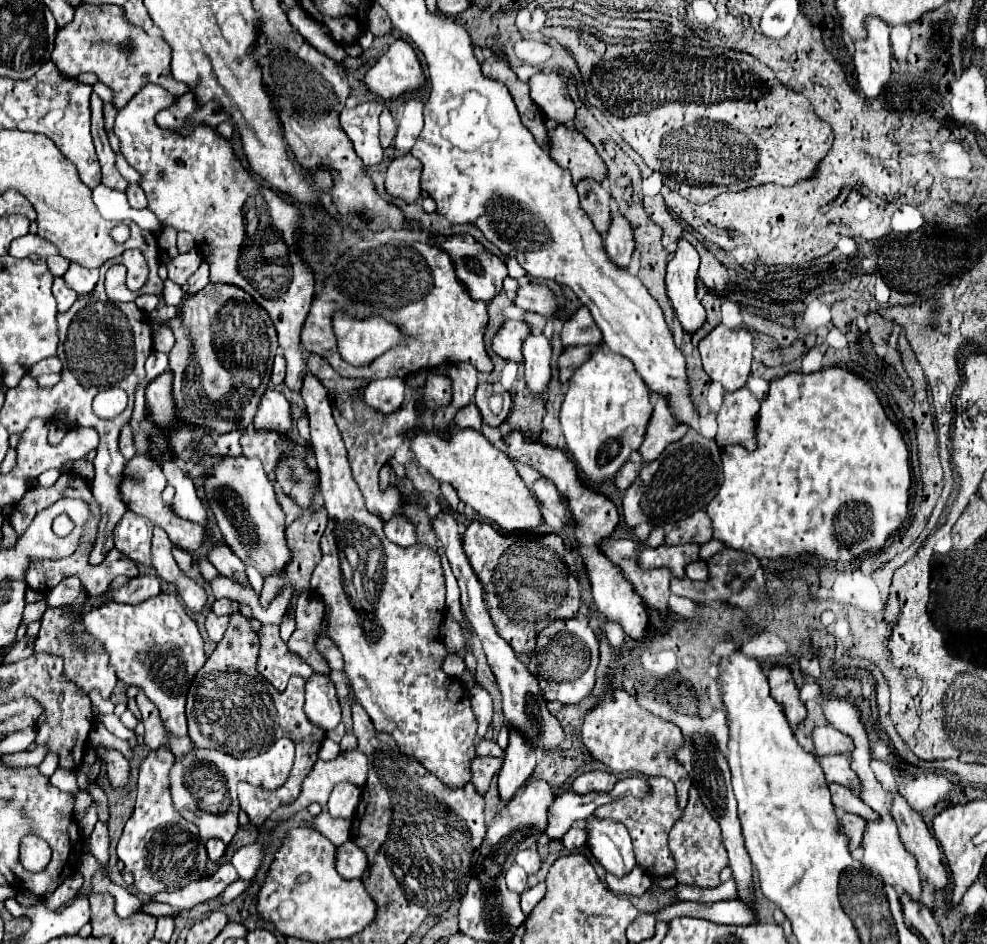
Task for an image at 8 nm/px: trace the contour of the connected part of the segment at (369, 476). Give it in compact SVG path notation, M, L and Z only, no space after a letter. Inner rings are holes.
M314 354L308 356L308 370L314 372L314 376L322 378L322 382L324 382L328 394L330 394L334 418L336 418L336 424L338 424L338 428L342 432L342 438L346 442L350 468L352 468L354 480L358 482L358 486L360 486L360 490L362 490L362 494L366 498L368 510L372 514L378 514L384 522L388 522L398 510L402 510L404 500L402 500L402 492L392 484L388 486L386 492L380 492L380 488L378 488L378 472L386 464L386 460L390 456L394 456L394 452L402 444L406 432L410 432L412 428L418 428L418 426L426 426L428 432L432 430L436 410L450 406L452 380L448 380L446 376L436 374L436 370L430 370L426 386L420 392L412 392L412 394L408 392L406 408L400 408L394 414L382 414L382 412L370 410L368 406L362 406L362 402L354 402L350 398L356 390L362 390L368 384L366 380L346 380L346 378L338 376L328 362L322 362L322 358L314 356ZM418 400L424 400L424 414L422 416L418 416L418 412L416 412L416 402Z

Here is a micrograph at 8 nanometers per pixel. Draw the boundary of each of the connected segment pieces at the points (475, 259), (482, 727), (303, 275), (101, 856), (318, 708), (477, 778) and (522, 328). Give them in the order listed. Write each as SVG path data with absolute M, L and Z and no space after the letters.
M438 236L438 244L448 250L450 258L454 258L454 264L456 264L456 270L458 270L458 278L462 278L462 282L466 284L466 290L468 294L474 298L474 300L484 300L484 302L490 302L500 290L502 290L502 282L504 278L508 276L508 270L506 270L506 264L502 258L490 254L480 242L476 242L472 236Z
M475 685L469 690L473 712L477 718L478 728L475 738L475 747L484 737L490 727L493 715L493 701L491 696L480 685Z
M150 84L144 86L124 108L118 110L114 134L120 140L120 152L128 160L128 164L142 174L140 186L146 190L150 210L160 218L160 222L176 230L194 234L202 258L210 262L210 282L240 286L248 290L248 294L252 294L252 298L256 298L262 308L266 308L278 330L280 346L284 348L284 358L288 366L284 382L288 388L300 390L304 366L304 354L300 350L300 332L314 298L314 276L310 268L300 260L294 246L294 232L298 230L298 210L286 204L270 188L252 180L250 174L236 160L230 142L218 138L214 128L196 126L194 132L188 136L158 128L154 122L154 114L166 108L170 102L174 102L172 94L168 94L160 86Z
M96 822L94 832L90 834L90 854L98 858L100 864L108 862L108 824L106 822Z
M312 674L306 682L306 704L304 712L314 726L324 732L334 730L340 724L340 704L336 700L334 684L328 676Z
M478 756L474 762L472 762L472 784L476 786L478 792L486 794L488 792L488 786L490 786L490 780L494 774L498 774L502 768L502 757L494 756Z
M506 320L502 330L492 338L492 348L506 360L522 362L522 344L532 328L524 320Z

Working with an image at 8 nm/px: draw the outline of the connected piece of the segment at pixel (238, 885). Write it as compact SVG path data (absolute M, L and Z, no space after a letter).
M236 880L236 882L232 882L230 886L226 886L224 894L218 894L214 900L220 902L220 904L228 904L228 902L232 902L238 894L242 894L242 892L248 888L248 884L250 884L250 882L246 882L246 880Z

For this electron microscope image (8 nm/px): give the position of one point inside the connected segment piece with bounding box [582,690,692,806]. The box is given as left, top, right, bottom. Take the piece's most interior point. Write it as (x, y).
(628, 736)

